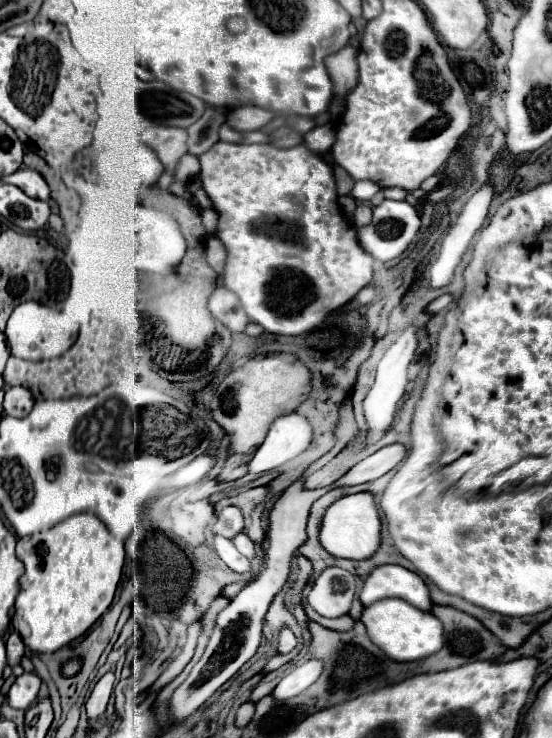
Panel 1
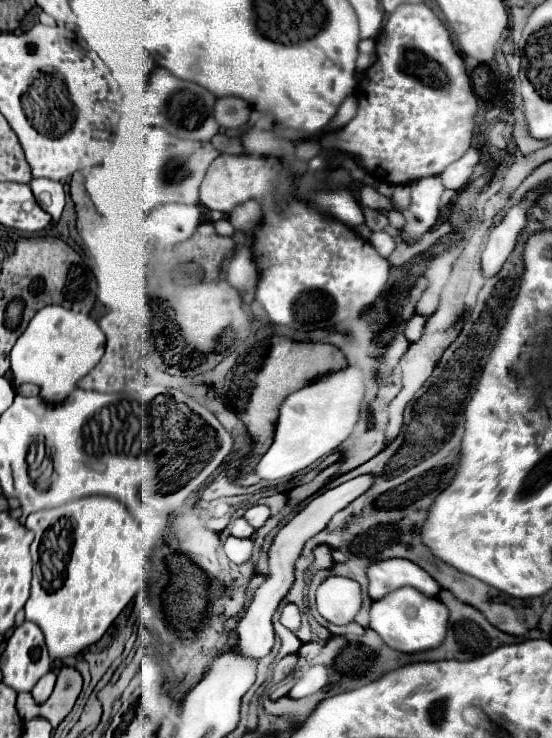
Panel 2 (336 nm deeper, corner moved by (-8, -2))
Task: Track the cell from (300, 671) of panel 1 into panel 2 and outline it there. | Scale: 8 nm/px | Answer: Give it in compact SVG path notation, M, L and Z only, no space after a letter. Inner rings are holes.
M311 666L291 688L289 698L305 698L315 694L327 684L327 668L325 666Z

